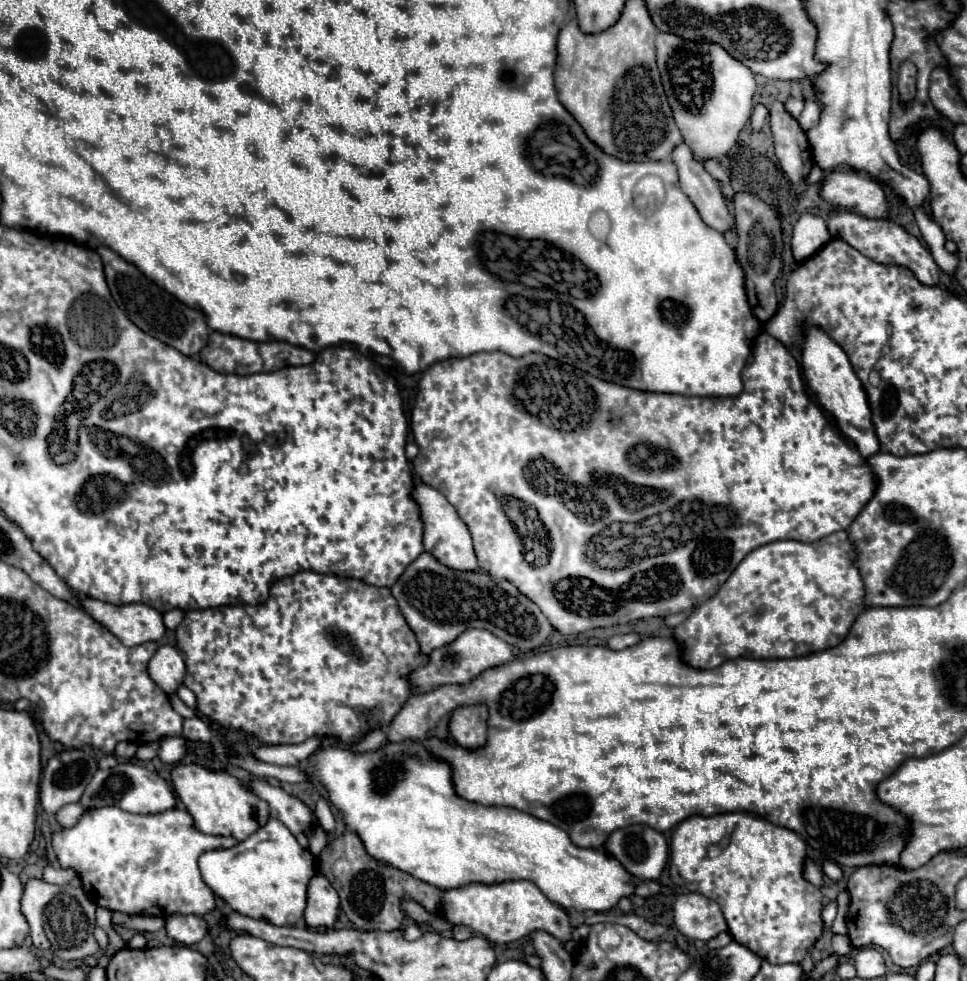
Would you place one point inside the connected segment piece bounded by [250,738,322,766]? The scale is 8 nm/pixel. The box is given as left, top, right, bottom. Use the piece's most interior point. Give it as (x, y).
(294, 755)

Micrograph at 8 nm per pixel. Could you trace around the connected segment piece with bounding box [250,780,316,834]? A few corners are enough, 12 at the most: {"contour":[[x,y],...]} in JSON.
{"contour":[[254,780],[250,790],[270,804],[270,816],[292,834],[314,826],[314,812],[302,800]]}

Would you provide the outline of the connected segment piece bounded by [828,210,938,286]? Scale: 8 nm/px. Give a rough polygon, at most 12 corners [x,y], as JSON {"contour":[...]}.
{"contour":[[842,210],[828,222],[880,264],[910,268],[936,286],[936,262],[918,238],[892,220]]}

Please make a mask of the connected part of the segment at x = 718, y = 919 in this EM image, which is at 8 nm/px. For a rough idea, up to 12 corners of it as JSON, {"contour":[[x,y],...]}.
{"contour":[[680,894],[672,916],[692,940],[728,930],[720,906],[702,894]]}

